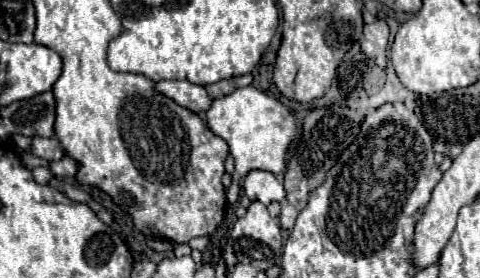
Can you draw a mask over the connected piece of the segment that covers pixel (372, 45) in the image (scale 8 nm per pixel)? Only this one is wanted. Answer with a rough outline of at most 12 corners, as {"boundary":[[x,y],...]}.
{"boundary":[[365,24],[361,50],[387,66],[389,26]]}

